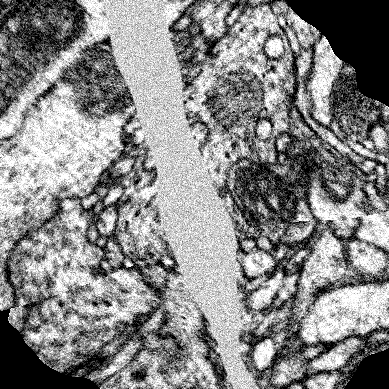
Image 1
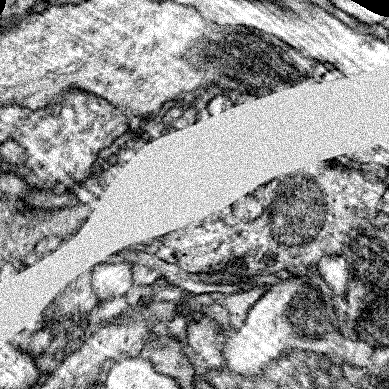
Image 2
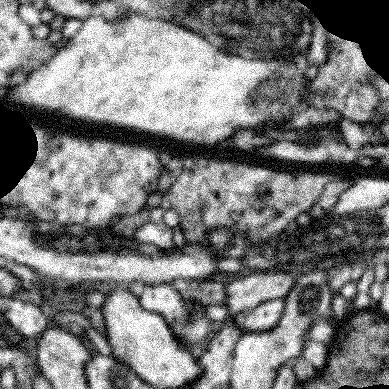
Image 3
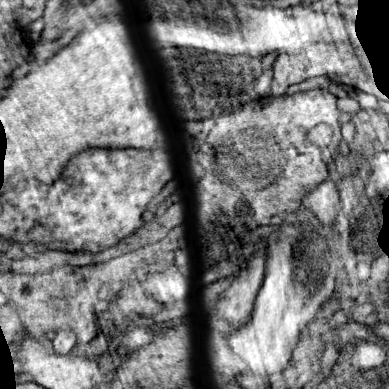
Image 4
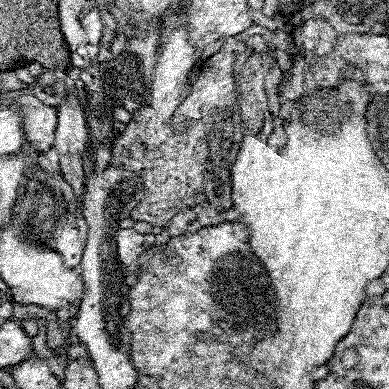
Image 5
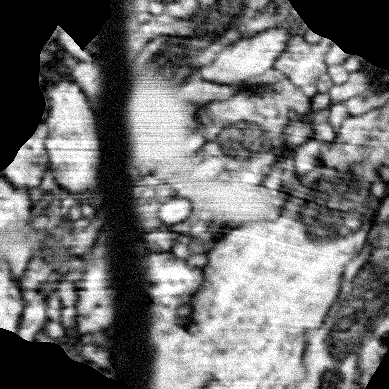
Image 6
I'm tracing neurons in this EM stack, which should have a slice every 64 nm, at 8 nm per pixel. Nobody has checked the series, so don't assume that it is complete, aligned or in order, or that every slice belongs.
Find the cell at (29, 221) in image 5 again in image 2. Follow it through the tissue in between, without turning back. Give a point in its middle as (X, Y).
(111, 279)

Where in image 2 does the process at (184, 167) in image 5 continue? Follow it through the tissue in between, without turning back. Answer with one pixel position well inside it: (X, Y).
(308, 210)

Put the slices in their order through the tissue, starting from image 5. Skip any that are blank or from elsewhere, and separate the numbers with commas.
5, 3, 6, 1, 4, 2

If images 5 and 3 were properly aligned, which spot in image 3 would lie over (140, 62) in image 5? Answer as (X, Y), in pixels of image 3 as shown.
(375, 218)

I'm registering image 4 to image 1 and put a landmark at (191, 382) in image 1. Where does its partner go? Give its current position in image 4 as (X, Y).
(65, 329)

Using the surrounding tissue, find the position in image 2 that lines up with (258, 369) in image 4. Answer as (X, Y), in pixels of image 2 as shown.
(234, 371)

